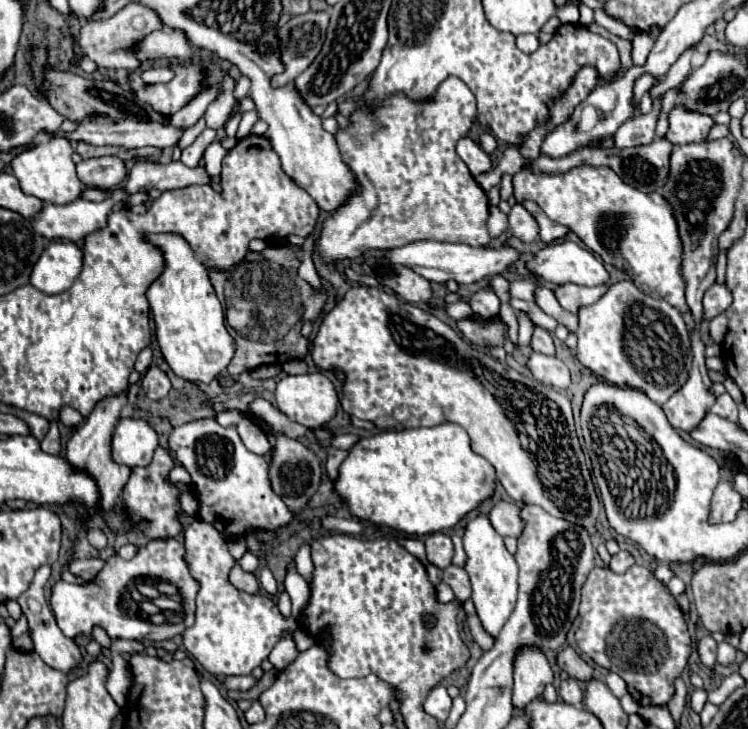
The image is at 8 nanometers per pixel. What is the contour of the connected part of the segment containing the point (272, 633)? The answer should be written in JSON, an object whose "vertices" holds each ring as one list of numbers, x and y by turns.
{"vertices":[[194,521,184,529,184,561,190,575,200,583,196,597,196,621,182,633,186,651,212,675,250,675,282,639,284,633,296,631,296,621,284,617,266,593,244,593,228,581,234,559,220,533,204,523]]}

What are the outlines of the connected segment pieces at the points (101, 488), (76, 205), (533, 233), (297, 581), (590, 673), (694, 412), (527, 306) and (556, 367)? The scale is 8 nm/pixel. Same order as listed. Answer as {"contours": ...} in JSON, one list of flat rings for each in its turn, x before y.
{"contours":[[[126,393,124,395,116,395,112,399,104,399,100,401,92,415,86,419,86,423,70,437,68,445,66,445,66,461,78,469,78,471,86,471,98,485,98,493,100,493,100,499,98,499,98,505,100,505,100,511,104,513,110,513,116,503,120,501,120,495,122,495,122,489,124,485,128,483,128,477,130,477,130,467,124,467,124,465,118,465,112,461,110,457,110,439,112,439,112,431,116,427,116,421,120,419,120,411,122,407,126,405]],[[117,188,112,192,110,199,102,201,102,203,90,203,84,199,76,199,68,205,44,205,42,211,32,219,32,225,38,233,42,233,46,239,68,239,68,241,82,241,84,237,98,233,106,227,108,223,108,213,111,212,112,205,119,201,127,201,129,195,122,188]],[[516,203,508,215,508,223,510,223,510,231,514,237,518,237,524,243,532,243,538,239,538,223,534,221,534,217,520,205]],[[290,561,288,567,286,567,286,581,284,581,284,587,292,599,292,617,298,619,300,611,304,609,304,603,308,603,308,583,306,579,300,577,300,573,296,571,296,563]],[[566,647,558,653,558,667,578,681,590,681,594,677,594,669,586,661,582,661,572,647]],[[698,331,692,335,692,351,694,351,694,365,688,377,688,383,676,391,664,405,664,413,668,423,684,433,692,433,700,427,702,419,706,417,708,409,714,405,716,397,712,393,712,381,708,377,706,365,704,365,704,343,698,335]],[[512,299,510,303,512,303,512,307,514,307,516,311,524,311,524,313,528,313,530,319,532,319,532,323,536,323,536,325,548,329,548,331,554,331,554,329,556,329,556,319,548,317,548,315,546,315,546,313,544,313,536,303,534,303,534,301]],[[532,353,526,367,530,369,532,377,544,385,552,385,554,389,566,389,570,385,570,371,558,357]]]}

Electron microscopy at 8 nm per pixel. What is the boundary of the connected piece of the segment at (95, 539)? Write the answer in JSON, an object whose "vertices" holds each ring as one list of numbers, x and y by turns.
{"vertices":[[90,529,90,531,88,531,88,541,90,541,96,549,104,549,104,547,108,545,108,539,106,539,104,531,100,531,100,529]]}

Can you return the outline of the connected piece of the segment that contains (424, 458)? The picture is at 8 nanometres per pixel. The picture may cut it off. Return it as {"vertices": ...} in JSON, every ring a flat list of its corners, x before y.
{"vertices":[[442,423,406,431,382,431,360,439,340,465,336,491,346,499,350,513,358,519,388,525,408,535,428,535,454,527,466,513,494,495,496,483,494,467,484,457,472,453,468,433,456,423]]}

